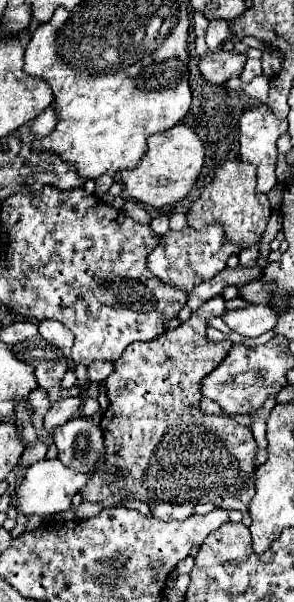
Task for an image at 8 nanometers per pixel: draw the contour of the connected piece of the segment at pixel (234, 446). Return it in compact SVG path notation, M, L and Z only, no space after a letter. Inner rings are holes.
M212 297L202 303L192 317L184 321L178 329L172 329L150 343L132 343L122 353L118 361L114 361L114 373L104 381L108 387L110 407L104 411L100 427L104 429L104 445L106 445L106 461L116 463L120 469L126 469L126 479L118 479L116 485L102 485L98 473L82 488L80 495L85 501L102 503L102 505L118 505L126 497L142 503L214 503L220 509L238 509L242 513L248 511L248 503L254 495L254 483L250 475L254 473L254 457L256 457L256 441L252 437L250 427L238 425L232 417L212 417L198 409L202 399L200 381L204 375L218 367L218 361L226 357L232 345L210 343L206 335L206 321L214 315L222 315L226 311L222 297ZM180 473L198 473L198 481L190 475Z

